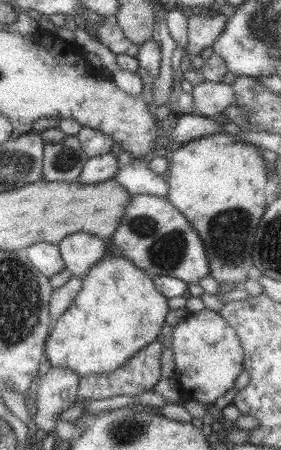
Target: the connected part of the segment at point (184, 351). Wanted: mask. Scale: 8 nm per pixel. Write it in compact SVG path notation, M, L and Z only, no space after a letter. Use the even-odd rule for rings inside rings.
M203 308L189 313L189 325L179 323L171 330L171 350L175 363L173 378L183 397L206 405L213 405L218 397L234 387L237 376L243 369L243 349L235 330L219 315L219 312ZM183 337L185 341L175 341Z

